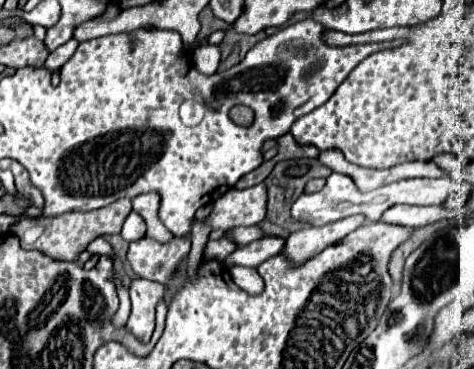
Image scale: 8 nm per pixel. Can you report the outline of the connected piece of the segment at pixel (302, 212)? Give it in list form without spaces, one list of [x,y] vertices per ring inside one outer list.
[[[332,173],[326,179],[326,185],[316,191],[316,193],[302,193],[296,203],[292,205],[292,217],[296,221],[320,227],[320,225],[328,225],[334,223],[338,219],[350,217],[350,215],[364,215],[368,221],[380,221],[382,213],[394,205],[444,205],[450,197],[452,191],[452,183],[454,179],[450,177],[440,177],[440,179],[404,179],[404,181],[396,181],[392,185],[384,185],[380,189],[374,189],[370,193],[360,193],[358,187],[354,185],[354,181],[350,181],[350,177],[340,175],[340,173]]]

